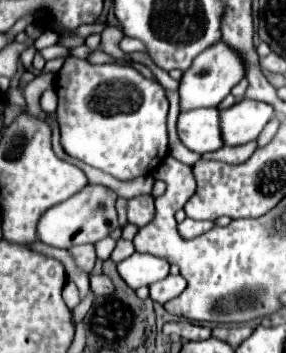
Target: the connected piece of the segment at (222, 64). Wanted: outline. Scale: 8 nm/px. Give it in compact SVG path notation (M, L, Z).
M219 42L217 46L207 48L205 52L201 52L193 60L191 68L183 74L183 78L179 82L179 98L181 98L179 104L181 104L181 110L217 106L243 76L245 76L245 66L241 64L241 58L225 42Z

